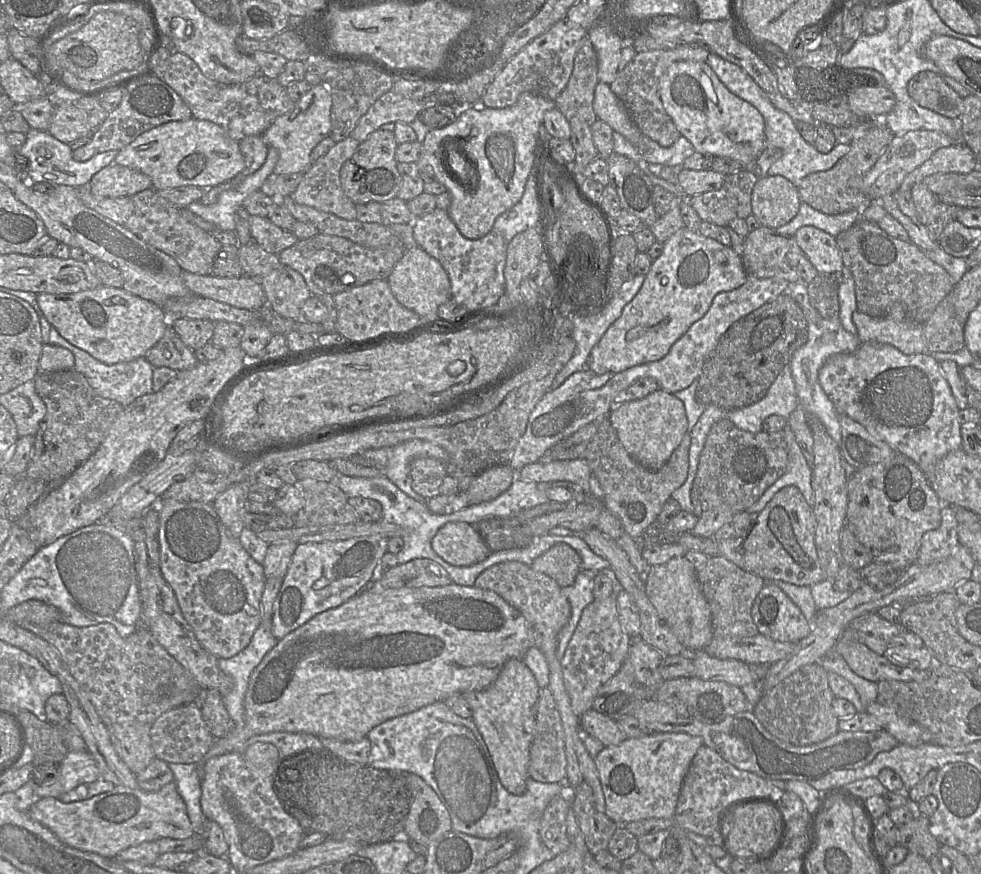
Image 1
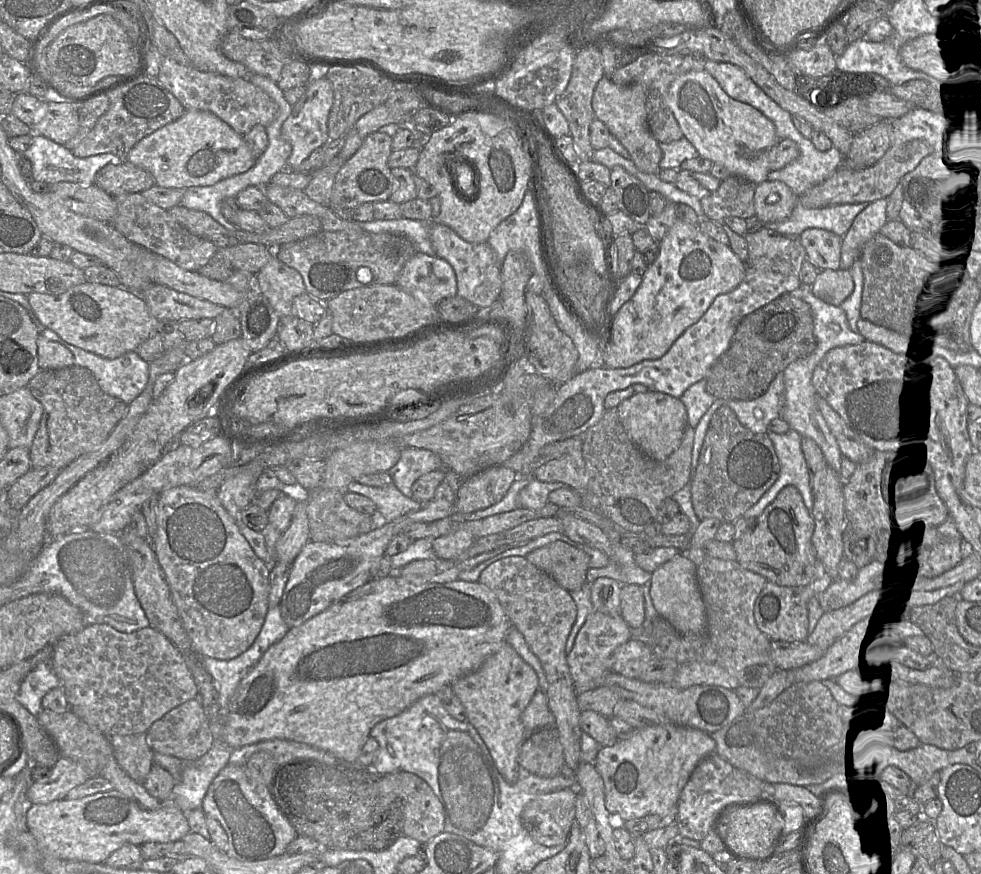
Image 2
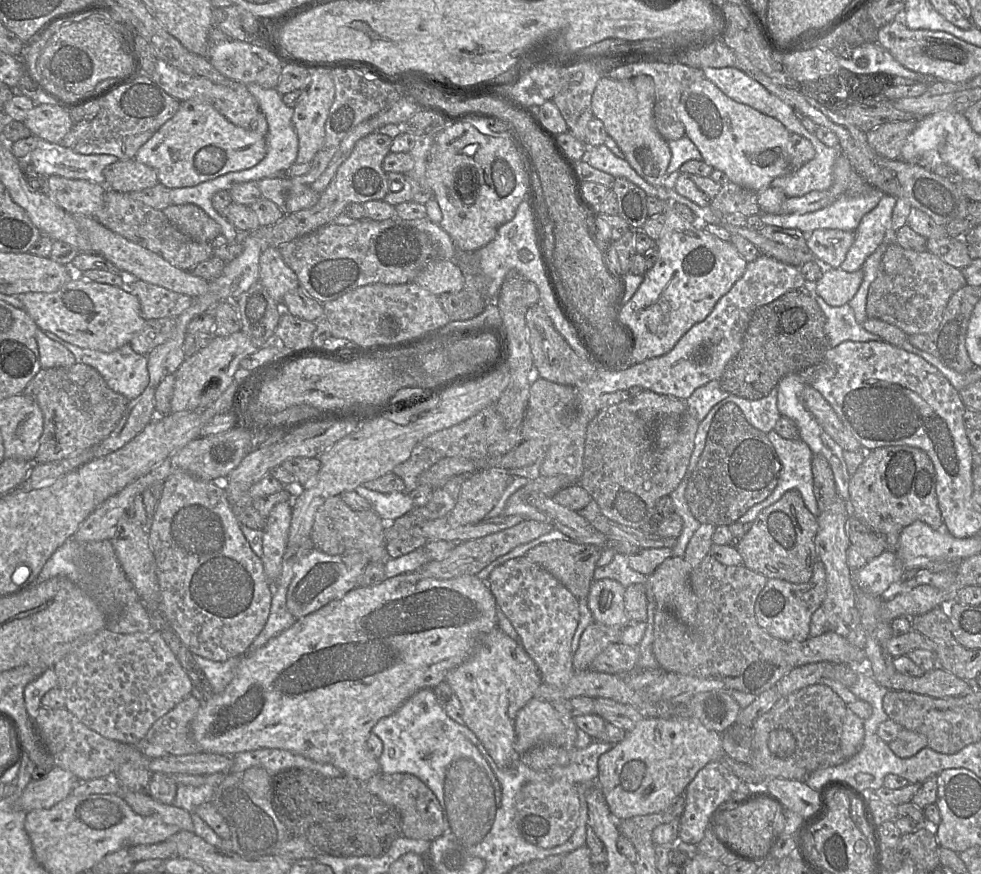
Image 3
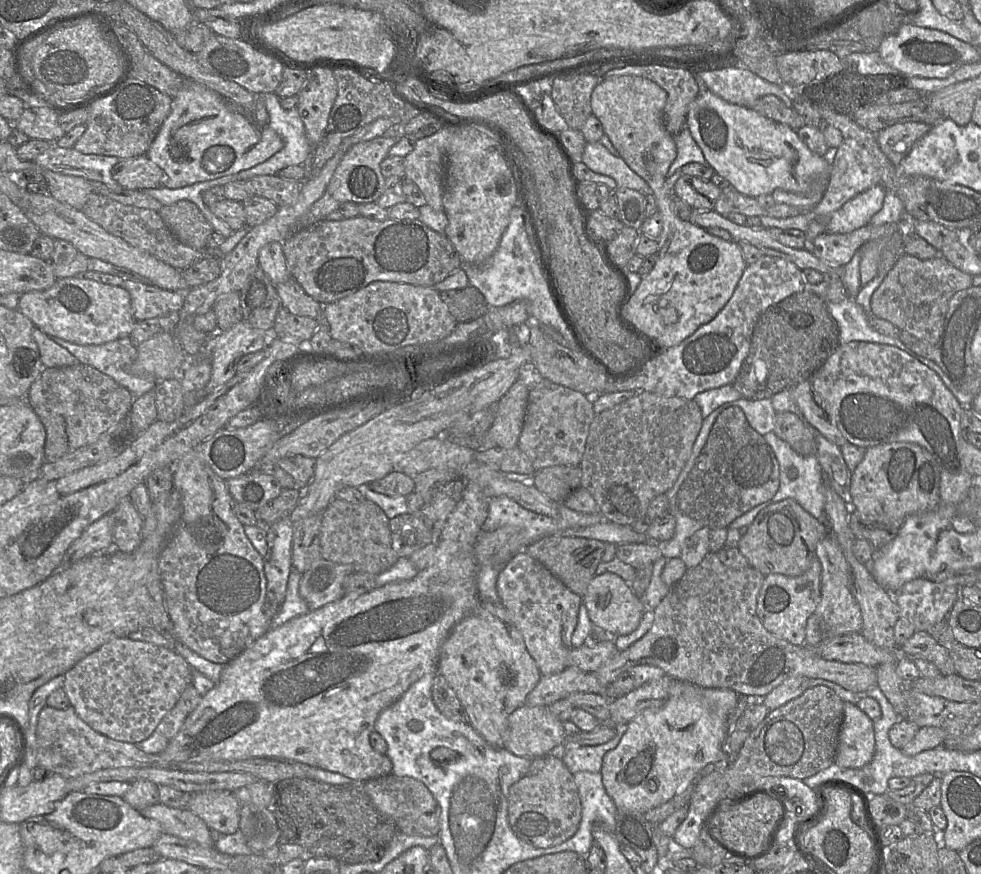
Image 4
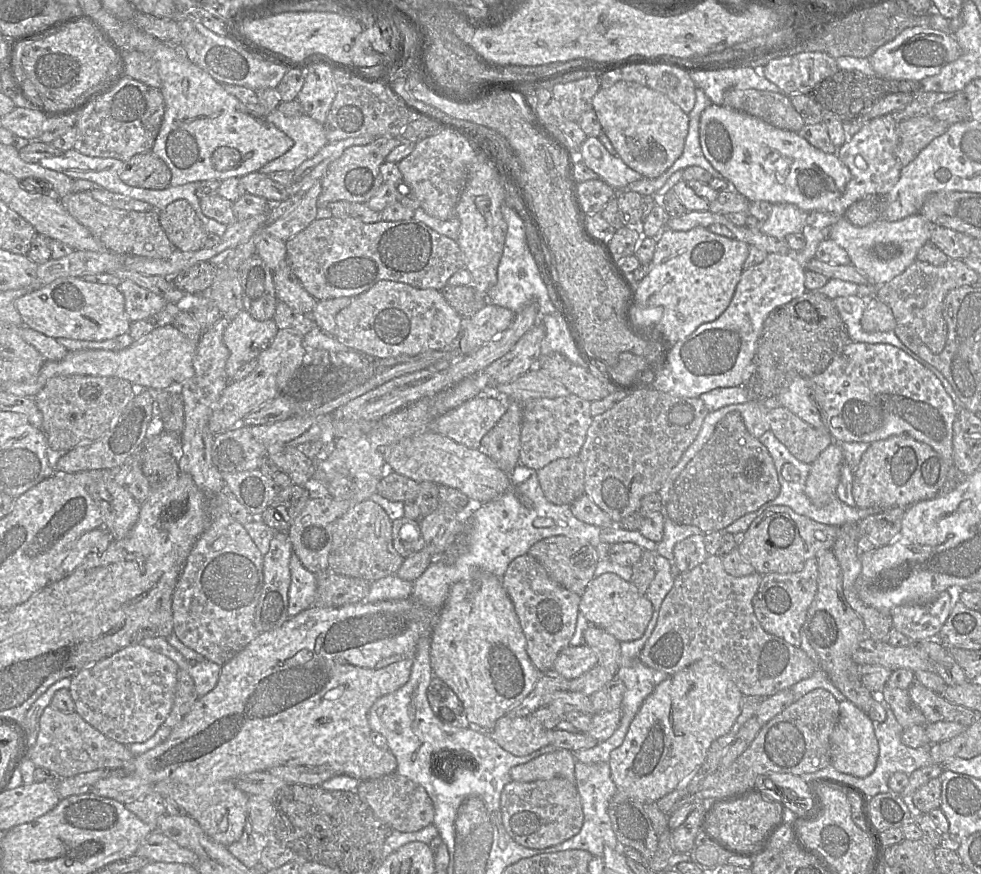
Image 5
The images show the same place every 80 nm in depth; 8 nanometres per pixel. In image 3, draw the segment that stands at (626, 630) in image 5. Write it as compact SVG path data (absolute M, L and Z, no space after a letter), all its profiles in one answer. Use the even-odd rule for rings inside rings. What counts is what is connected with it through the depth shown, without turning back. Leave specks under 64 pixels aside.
M614 579L593 581L587 596L588 607L595 622L625 627L630 622L624 607L625 587Z

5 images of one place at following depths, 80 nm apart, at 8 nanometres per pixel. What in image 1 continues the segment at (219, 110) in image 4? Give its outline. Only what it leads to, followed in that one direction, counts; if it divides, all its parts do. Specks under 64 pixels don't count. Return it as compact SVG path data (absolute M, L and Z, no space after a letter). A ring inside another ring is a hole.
M194 117L170 121L140 134L117 152L114 163L149 176L156 191L182 186L207 190L232 180L245 167L238 141L230 138L218 124Z

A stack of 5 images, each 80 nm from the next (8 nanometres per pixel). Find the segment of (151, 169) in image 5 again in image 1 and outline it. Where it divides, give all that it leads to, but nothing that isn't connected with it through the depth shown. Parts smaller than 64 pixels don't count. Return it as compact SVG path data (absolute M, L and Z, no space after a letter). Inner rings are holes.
M113 163L94 174L87 188L96 197L131 197L152 188L152 180L138 170Z

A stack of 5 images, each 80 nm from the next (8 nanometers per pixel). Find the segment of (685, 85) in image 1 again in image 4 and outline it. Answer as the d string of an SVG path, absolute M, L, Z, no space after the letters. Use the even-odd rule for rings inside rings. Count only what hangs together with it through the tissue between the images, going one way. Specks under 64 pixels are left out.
M709 89L699 94L690 104L686 126L708 164L743 195L757 198L760 195L772 194L776 189L805 193L822 173L829 173L830 177L829 157L826 159L813 153L799 138L797 131L785 124L768 119L748 107L729 103Z

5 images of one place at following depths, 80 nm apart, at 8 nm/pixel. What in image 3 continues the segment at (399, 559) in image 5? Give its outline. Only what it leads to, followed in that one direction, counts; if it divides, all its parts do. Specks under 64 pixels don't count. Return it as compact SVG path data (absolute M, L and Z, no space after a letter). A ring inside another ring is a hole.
M340 495L328 498L317 510L310 537L314 547L329 555L362 552L370 563L386 563L390 556L386 550L386 522L373 510L351 509Z

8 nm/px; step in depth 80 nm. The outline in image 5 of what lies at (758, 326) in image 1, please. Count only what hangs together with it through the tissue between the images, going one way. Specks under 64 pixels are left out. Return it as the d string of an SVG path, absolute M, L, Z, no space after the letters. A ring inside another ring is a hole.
M806 291L775 308L766 317L755 353L755 373L743 386L747 388L750 400L776 397L794 380L809 379L823 372L850 342L847 328L833 301L820 292Z

